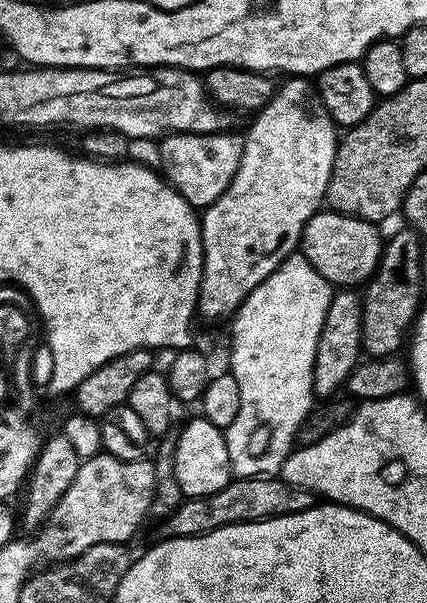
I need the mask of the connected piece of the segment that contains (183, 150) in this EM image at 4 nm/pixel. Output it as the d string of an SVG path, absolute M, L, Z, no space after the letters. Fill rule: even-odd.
M234 132L225 133L168 133L158 142L159 161L163 164L161 173L170 184L189 202L196 210L202 211L207 206L221 199L221 195L226 193L233 175L237 175L237 167L241 164L243 154L243 137Z

